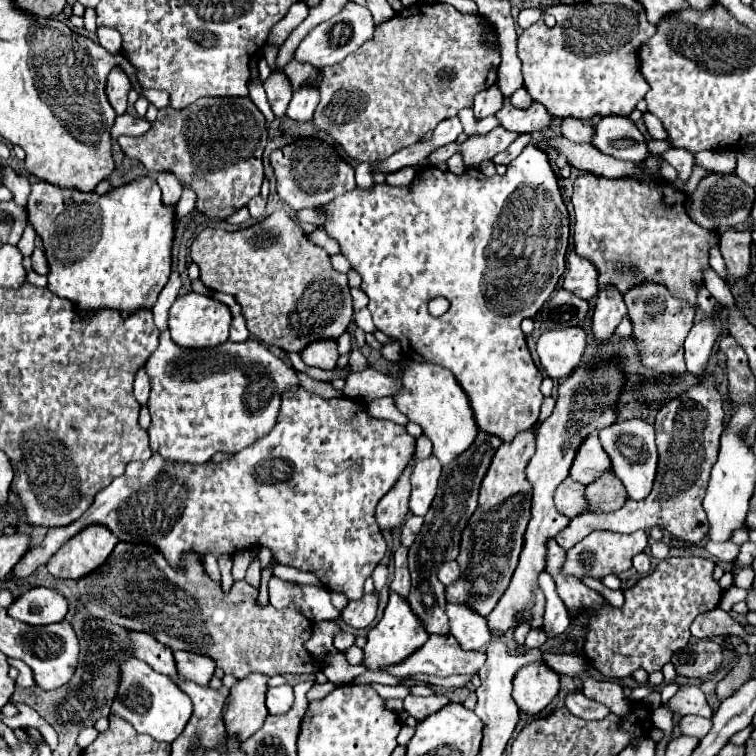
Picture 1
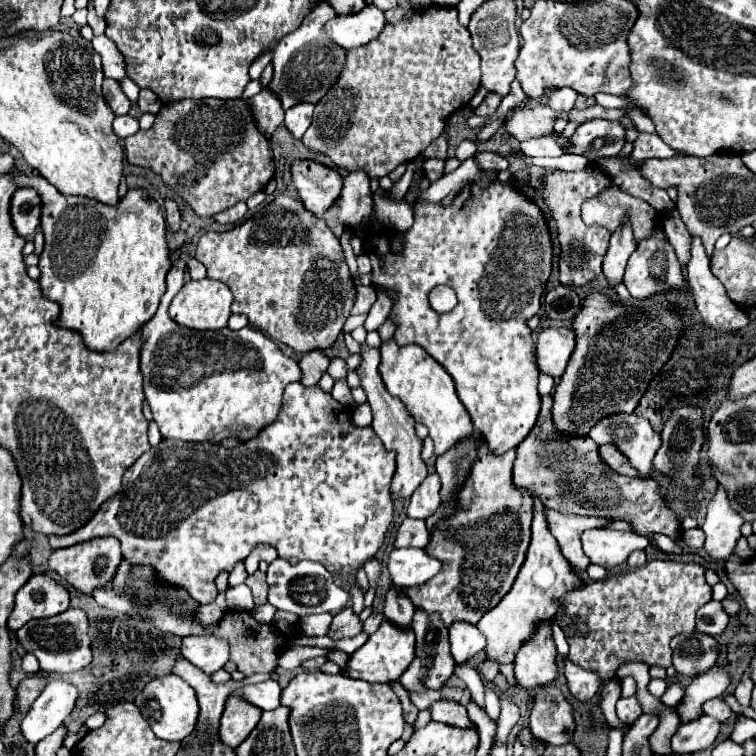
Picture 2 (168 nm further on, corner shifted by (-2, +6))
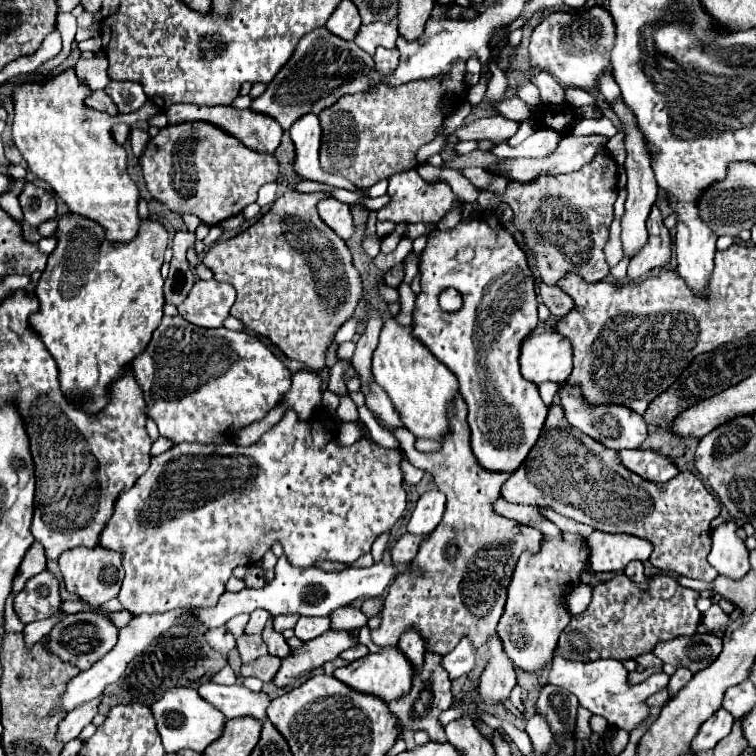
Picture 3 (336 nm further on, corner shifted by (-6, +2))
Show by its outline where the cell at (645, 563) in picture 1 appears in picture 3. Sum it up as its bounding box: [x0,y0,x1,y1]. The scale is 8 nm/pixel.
[625,561,647,585]

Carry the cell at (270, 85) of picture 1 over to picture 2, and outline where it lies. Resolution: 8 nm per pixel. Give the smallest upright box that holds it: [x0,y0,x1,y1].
[247,87,285,139]

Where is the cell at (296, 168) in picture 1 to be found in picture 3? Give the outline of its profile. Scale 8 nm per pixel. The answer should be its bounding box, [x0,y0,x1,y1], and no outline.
[317,199,353,239]

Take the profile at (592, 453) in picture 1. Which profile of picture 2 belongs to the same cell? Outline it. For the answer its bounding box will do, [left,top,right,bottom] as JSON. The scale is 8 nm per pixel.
[599,445,639,477]

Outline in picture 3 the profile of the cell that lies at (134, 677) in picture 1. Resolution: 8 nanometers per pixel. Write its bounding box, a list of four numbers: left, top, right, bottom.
[151,687,225,753]

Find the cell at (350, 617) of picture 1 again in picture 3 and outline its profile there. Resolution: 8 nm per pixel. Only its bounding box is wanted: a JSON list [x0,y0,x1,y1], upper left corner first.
[273,631,359,687]

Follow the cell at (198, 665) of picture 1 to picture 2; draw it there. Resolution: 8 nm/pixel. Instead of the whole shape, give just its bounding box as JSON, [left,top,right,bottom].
[181,637,229,675]

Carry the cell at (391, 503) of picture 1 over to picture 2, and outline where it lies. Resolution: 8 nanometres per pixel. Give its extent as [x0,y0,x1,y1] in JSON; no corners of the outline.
[357,343,427,497]

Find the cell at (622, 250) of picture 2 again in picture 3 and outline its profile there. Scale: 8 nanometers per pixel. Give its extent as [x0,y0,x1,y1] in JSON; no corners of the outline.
[611,101,657,259]

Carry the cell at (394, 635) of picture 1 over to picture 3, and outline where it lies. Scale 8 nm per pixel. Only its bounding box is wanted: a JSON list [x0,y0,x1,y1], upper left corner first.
[335,645,413,703]

